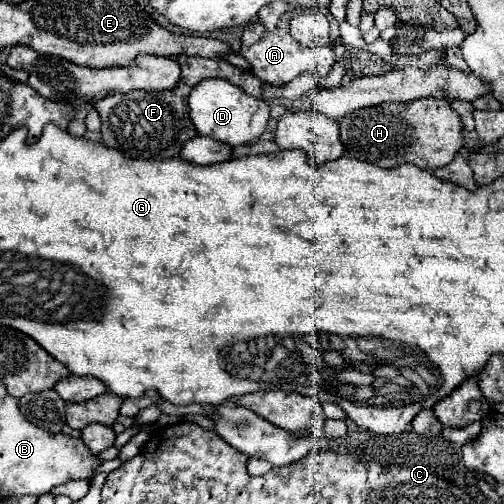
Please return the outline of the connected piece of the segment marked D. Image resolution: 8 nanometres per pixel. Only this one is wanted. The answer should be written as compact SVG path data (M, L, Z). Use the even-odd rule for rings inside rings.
M224 79L200 81L192 89L192 93L188 97L188 105L190 105L190 117L200 135L214 137L232 147L256 141L266 131L266 123L270 117L270 107L266 105L264 99L250 97L244 93L244 89L238 89L236 85L232 85L230 81L224 81Z

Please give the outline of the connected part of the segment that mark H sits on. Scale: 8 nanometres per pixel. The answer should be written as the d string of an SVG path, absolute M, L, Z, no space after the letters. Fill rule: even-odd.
M430 97L408 103L380 103L376 107L358 109L350 115L344 115L338 125L346 155L376 163L380 167L414 163L420 169L438 169L450 163L464 147L464 125L458 113L444 99Z

